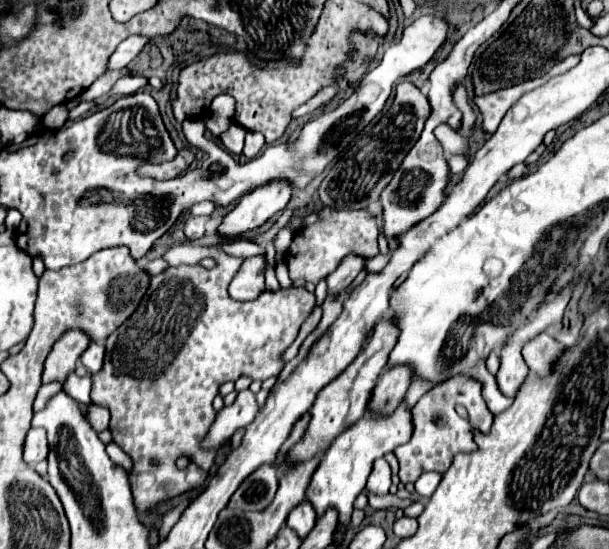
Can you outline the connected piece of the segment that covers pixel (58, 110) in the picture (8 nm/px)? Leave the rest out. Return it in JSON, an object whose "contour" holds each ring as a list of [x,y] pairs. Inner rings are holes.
{"contour":[[[59,104],[54,106],[44,117],[43,123],[47,128],[58,129],[66,123],[68,119],[69,111],[65,107],[65,104]]]}

